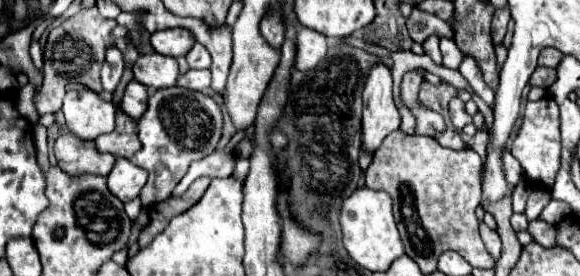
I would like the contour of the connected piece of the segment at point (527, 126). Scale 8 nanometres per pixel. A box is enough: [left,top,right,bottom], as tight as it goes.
[510,100,562,190]

